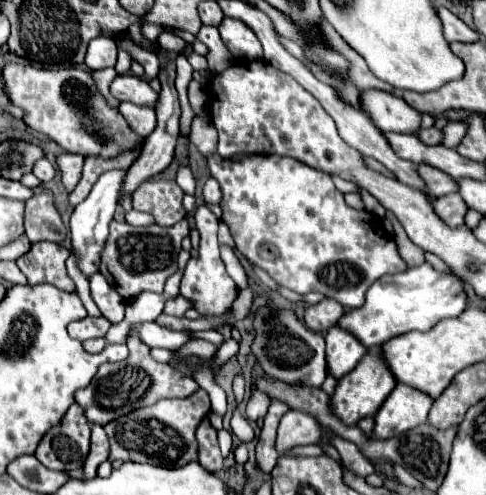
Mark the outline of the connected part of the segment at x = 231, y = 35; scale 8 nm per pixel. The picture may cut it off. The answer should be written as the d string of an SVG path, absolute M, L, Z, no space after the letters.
M225 17L219 25L219 33L223 37L223 43L237 59L263 59L259 39L255 33L251 33L251 29L247 29L247 25L243 25L243 21Z

